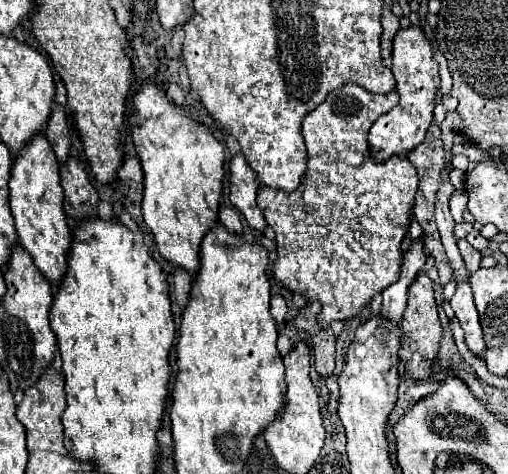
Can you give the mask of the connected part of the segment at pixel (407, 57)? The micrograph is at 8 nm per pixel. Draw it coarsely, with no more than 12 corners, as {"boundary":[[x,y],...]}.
{"boundary":[[421,27],[393,37],[399,103],[369,129],[377,163],[425,139],[439,63]]}

